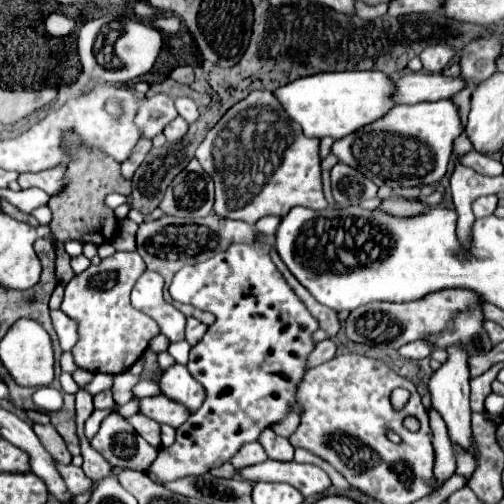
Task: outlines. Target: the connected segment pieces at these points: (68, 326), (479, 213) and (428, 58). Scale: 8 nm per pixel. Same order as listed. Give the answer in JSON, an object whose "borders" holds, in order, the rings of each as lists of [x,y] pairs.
{"borders":[[[[50,310],[50,316],[52,326],[54,326],[56,334],[58,334],[58,340],[60,340],[62,350],[72,350],[72,346],[74,346],[76,340],[78,340],[76,322],[70,320],[61,310]]],[[[492,194],[492,196],[482,196],[482,198],[478,198],[472,208],[474,208],[476,218],[486,218],[486,216],[494,214],[496,206],[498,206],[498,196]]],[[[436,44],[436,46],[428,46],[426,50],[420,52],[420,60],[424,70],[428,72],[442,72],[448,62],[454,58],[456,48],[450,44]]]]}

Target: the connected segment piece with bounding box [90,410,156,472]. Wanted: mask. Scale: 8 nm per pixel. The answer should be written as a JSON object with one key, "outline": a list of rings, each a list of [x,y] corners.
{"outline":[[[112,410],[102,420],[100,430],[90,444],[112,466],[124,466],[138,472],[144,472],[156,458],[156,448],[148,446],[148,442],[136,434],[128,418],[124,418],[118,410]]]}

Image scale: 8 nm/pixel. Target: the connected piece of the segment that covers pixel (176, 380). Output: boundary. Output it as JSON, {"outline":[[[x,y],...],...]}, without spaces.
{"outline":[[[174,364],[168,370],[164,370],[160,378],[160,388],[164,396],[176,402],[184,402],[184,406],[188,406],[192,412],[200,408],[206,398],[204,386],[192,378],[184,364]]]}

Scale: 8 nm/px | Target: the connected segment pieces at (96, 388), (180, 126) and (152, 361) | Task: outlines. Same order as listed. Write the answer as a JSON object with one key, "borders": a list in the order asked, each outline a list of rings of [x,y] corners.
{"borders":[[[[98,373],[94,379],[87,384],[86,390],[93,396],[99,392],[111,389],[113,384],[113,376],[110,374]]],[[[178,116],[164,128],[164,136],[168,138],[168,142],[178,142],[180,138],[184,138],[186,130],[188,130],[188,124]]],[[[150,348],[144,352],[142,362],[144,362],[144,370],[142,370],[140,378],[142,378],[142,380],[158,380],[162,370],[160,370],[160,364],[158,364],[158,360],[156,360],[156,354],[154,354]]]]}

